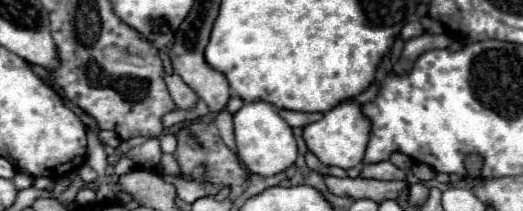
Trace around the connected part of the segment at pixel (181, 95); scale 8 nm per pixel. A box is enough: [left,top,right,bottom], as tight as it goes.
[163,71,197,111]

